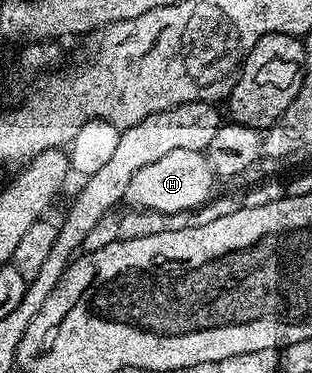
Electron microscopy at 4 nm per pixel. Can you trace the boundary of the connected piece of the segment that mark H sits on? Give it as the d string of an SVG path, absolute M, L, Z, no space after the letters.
M175 148L159 160L151 160L147 168L139 168L127 184L124 205L139 210L158 210L164 214L195 210L214 197L215 175L208 157L202 151L191 148Z

